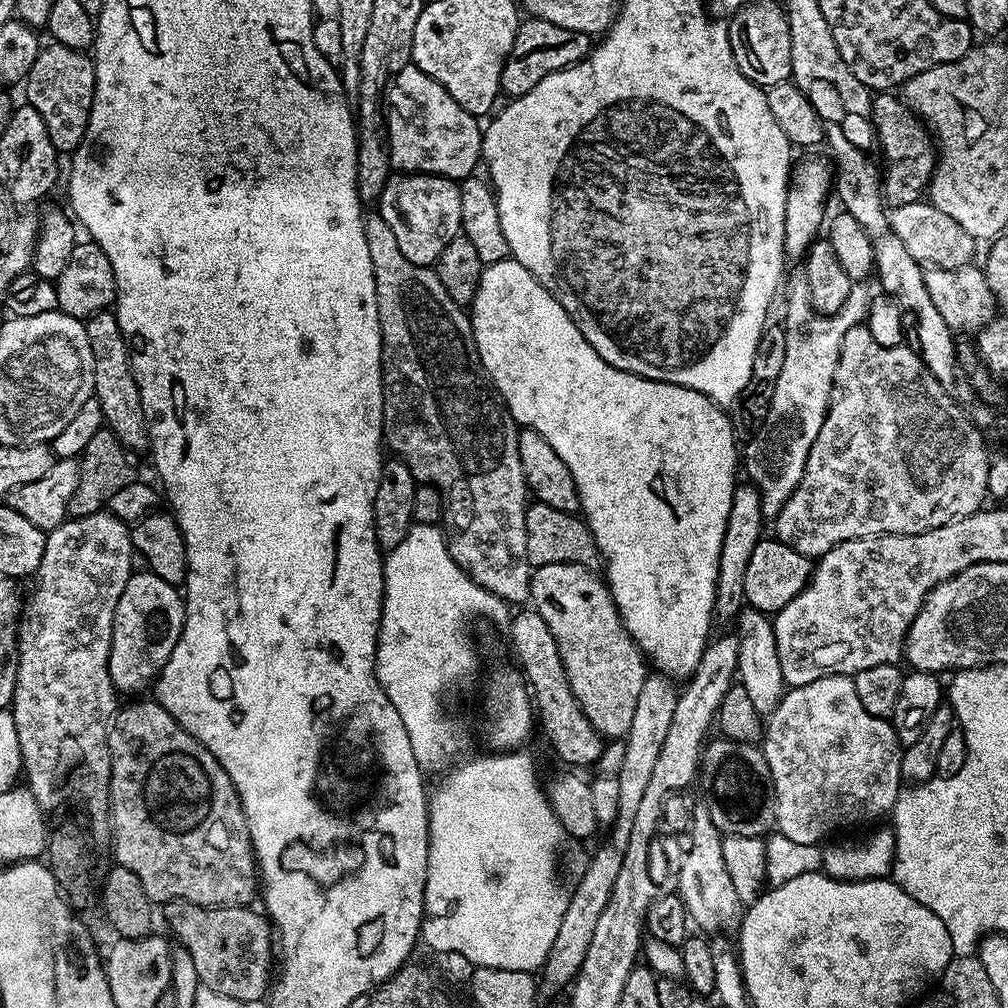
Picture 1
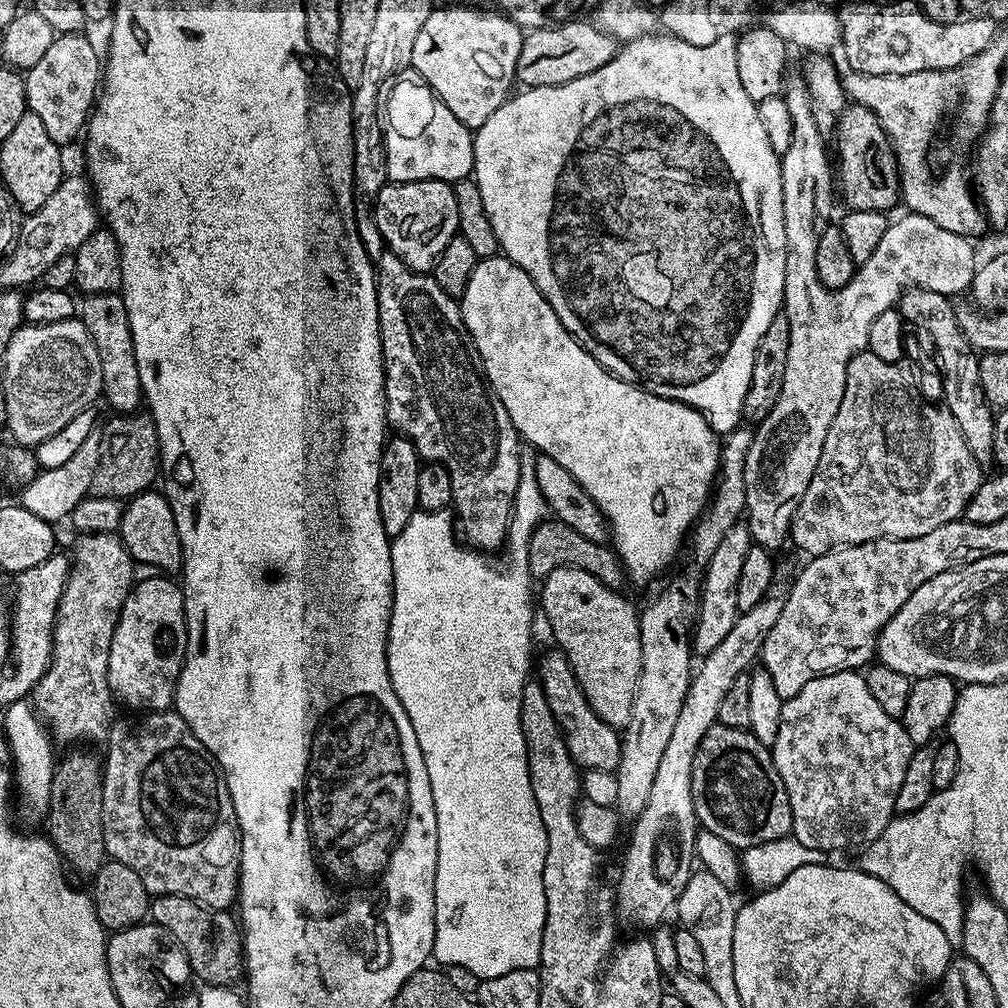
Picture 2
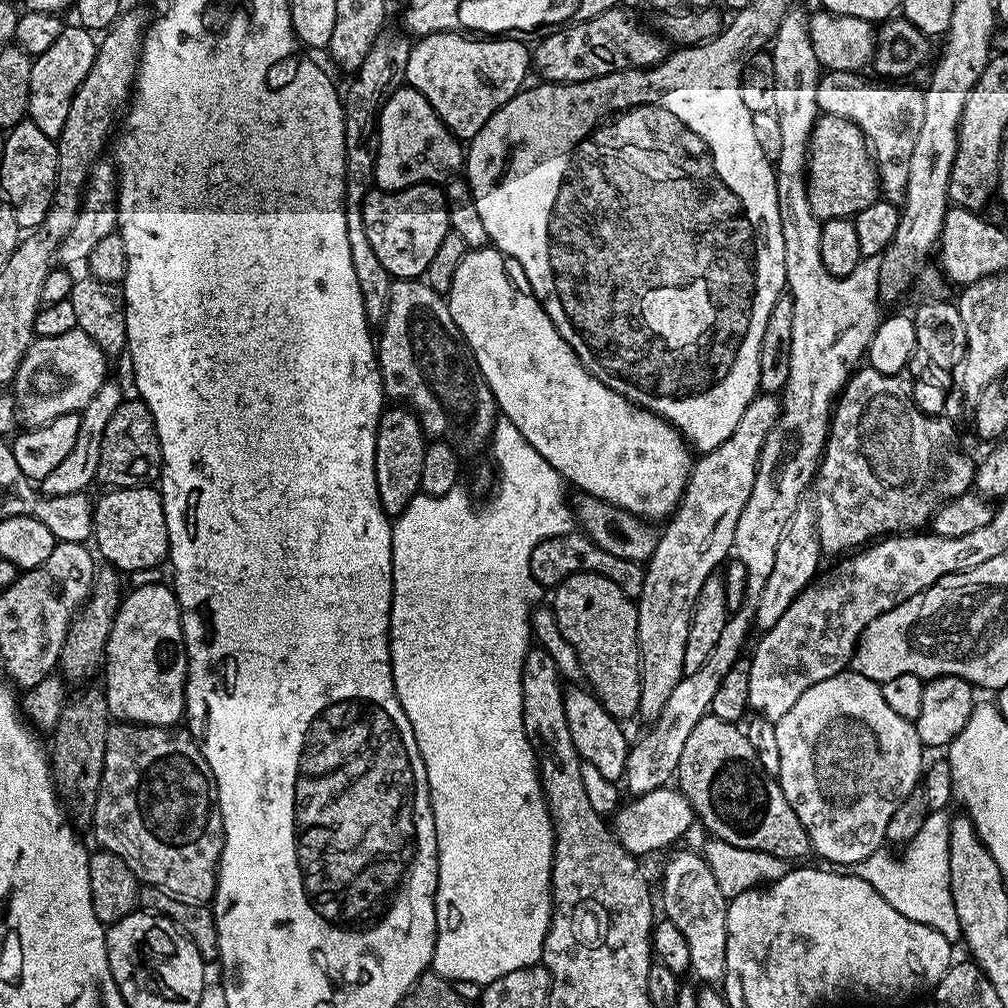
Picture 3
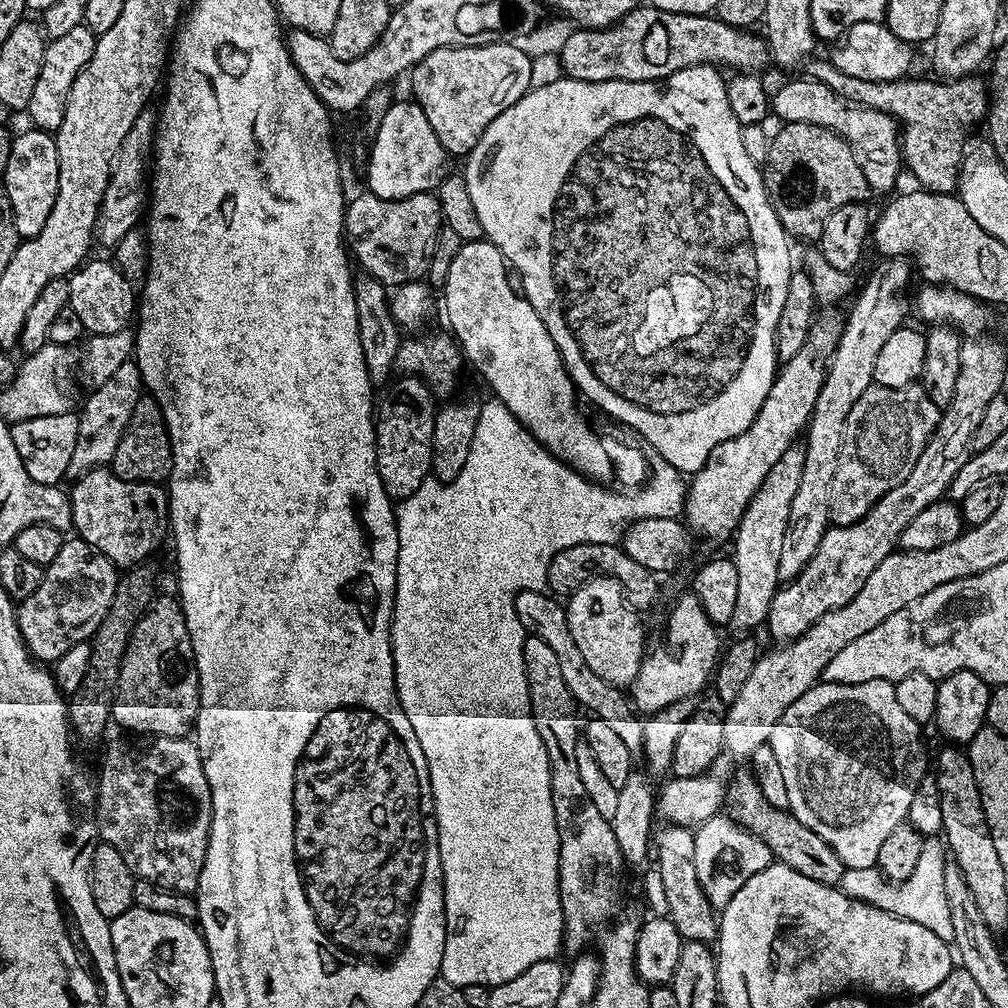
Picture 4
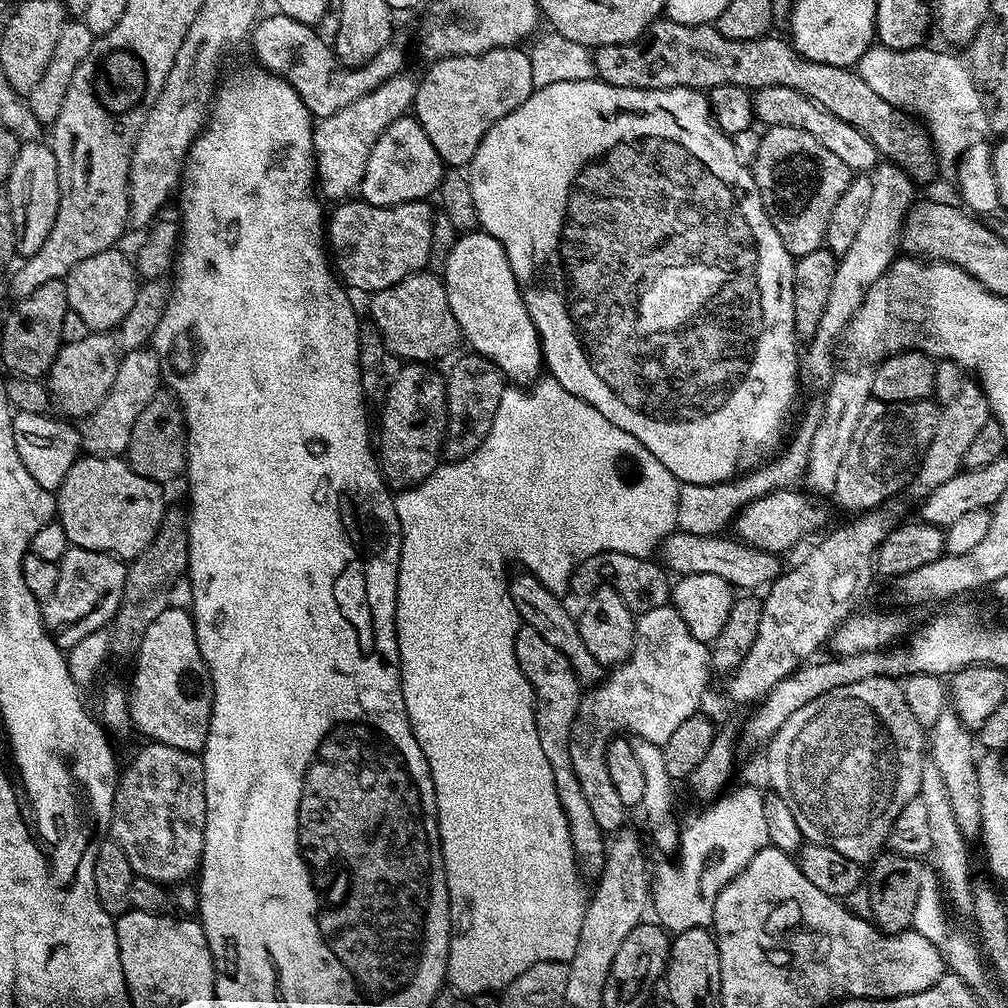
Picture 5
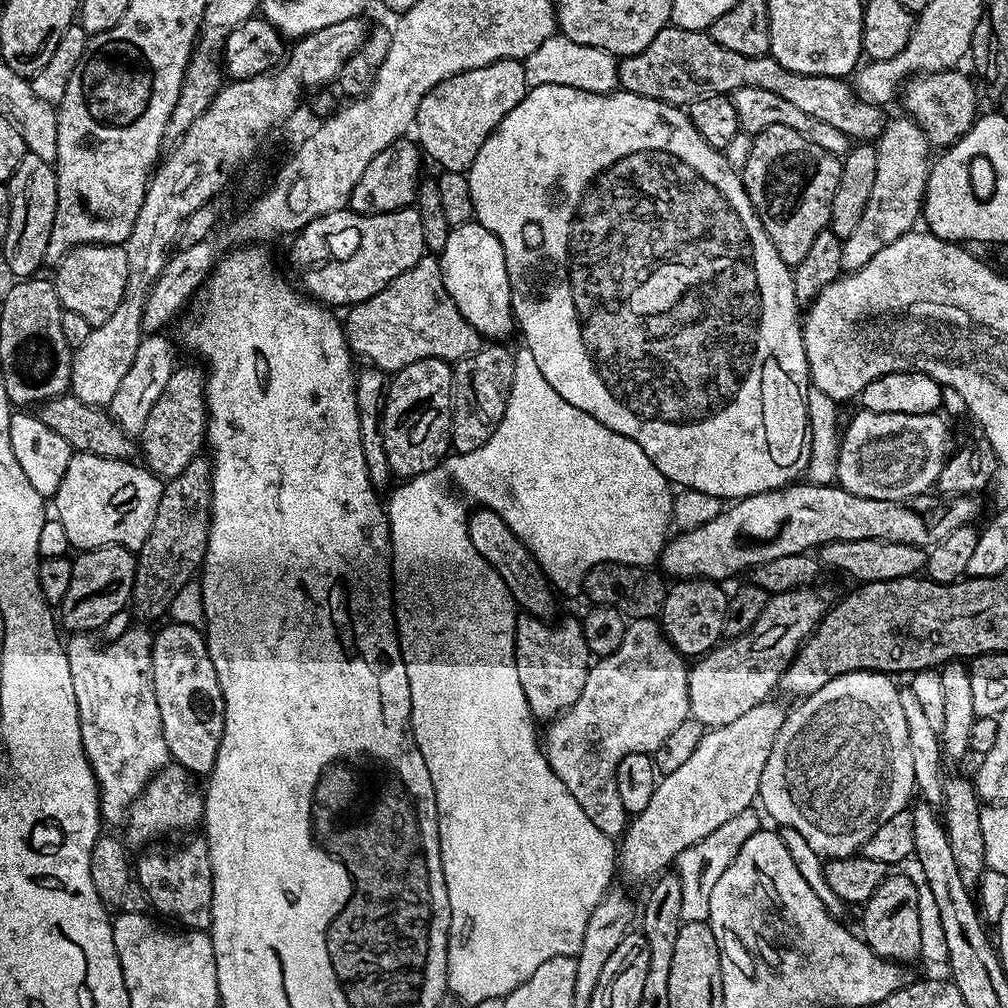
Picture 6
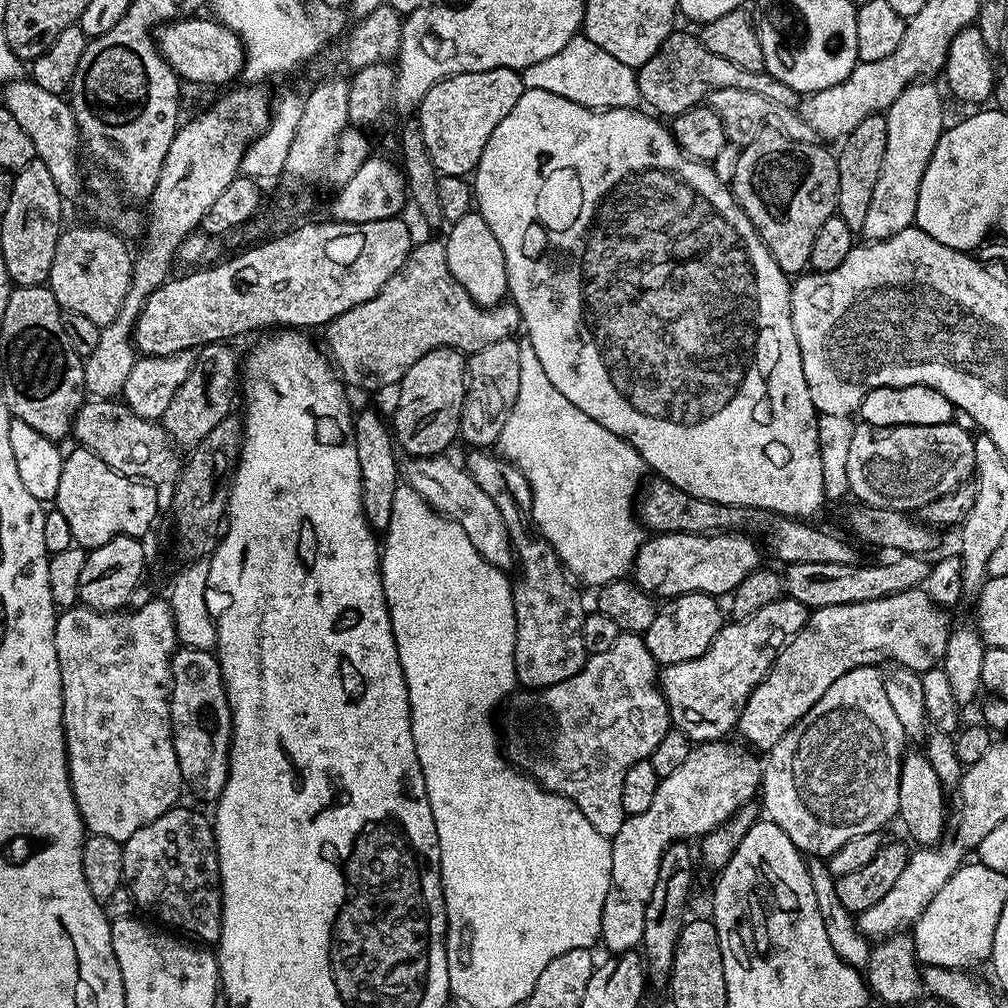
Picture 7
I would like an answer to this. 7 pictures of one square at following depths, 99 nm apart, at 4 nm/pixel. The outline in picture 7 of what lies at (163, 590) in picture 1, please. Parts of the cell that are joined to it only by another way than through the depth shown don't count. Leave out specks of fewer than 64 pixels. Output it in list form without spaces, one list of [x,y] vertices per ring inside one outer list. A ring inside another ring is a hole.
[[[177,647],[172,655],[172,741],[178,758],[180,779],[200,800],[219,800],[228,777],[228,756],[232,752],[232,711],[220,673],[220,662],[212,652]]]

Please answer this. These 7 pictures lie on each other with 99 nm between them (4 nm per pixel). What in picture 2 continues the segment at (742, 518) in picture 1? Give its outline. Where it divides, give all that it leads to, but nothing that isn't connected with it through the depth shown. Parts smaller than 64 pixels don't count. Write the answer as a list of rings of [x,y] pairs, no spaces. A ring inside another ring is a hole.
[[[737,522],[730,526],[730,530],[726,530],[722,542],[718,542],[718,550],[714,550],[707,564],[703,565],[700,607],[696,610],[694,621],[694,648],[701,657],[708,656],[714,646],[722,643],[722,638],[730,634],[734,622],[740,617],[738,578],[742,578],[742,565],[746,562],[746,554],[750,554],[753,547],[747,523]]]

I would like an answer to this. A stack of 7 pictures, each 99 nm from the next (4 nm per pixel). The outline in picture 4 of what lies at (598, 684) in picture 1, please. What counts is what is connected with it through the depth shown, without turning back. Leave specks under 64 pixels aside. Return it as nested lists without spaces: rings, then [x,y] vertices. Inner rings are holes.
[[[596,576],[573,592],[566,600],[570,635],[586,657],[590,670],[615,688],[631,689],[646,655],[641,613],[632,609],[624,588],[614,578]]]

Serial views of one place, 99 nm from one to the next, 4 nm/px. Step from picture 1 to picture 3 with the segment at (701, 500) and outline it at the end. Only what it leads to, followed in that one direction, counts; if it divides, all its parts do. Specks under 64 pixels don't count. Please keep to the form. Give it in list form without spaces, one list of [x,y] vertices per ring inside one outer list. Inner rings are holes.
[[[495,246],[471,249],[462,262],[458,262],[454,282],[446,294],[450,318],[454,318],[454,326],[458,326],[468,349],[474,354],[494,394],[499,415],[509,420],[520,436],[526,438],[565,481],[572,483],[573,480],[579,491],[589,492],[622,510],[630,510],[649,522],[667,521],[680,504],[692,474],[694,456],[684,437],[675,426],[654,415],[649,408],[633,404],[586,371],[535,296],[520,296],[504,264],[506,257]]]

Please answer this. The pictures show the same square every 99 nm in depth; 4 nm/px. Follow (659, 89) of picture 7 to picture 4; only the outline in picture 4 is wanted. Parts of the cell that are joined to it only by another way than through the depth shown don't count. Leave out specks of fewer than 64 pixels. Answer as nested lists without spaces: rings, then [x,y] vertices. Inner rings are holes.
[[[641,6],[626,14],[617,24],[609,28],[577,27],[564,40],[564,45],[558,49],[558,57],[563,68],[563,75],[570,80],[582,82],[610,82],[625,80],[626,82],[646,82],[654,80],[663,82],[670,74],[678,70],[693,68],[699,64],[725,66],[729,64],[732,70],[742,72],[763,73],[764,67],[769,67],[768,42],[763,35],[752,30],[741,30],[734,26],[726,26],[715,14],[699,12],[667,12],[655,6]],[[831,59],[807,61],[807,75],[811,79],[830,86],[842,98],[862,108],[885,112],[902,129],[902,164],[912,171],[919,187],[925,192],[955,193],[960,169],[966,151],[964,139],[976,123],[988,114],[987,83],[979,75],[961,76],[951,83],[935,84],[932,80],[883,80],[870,82],[862,78],[850,78],[832,65]],[[952,84],[952,85],[948,85]]]

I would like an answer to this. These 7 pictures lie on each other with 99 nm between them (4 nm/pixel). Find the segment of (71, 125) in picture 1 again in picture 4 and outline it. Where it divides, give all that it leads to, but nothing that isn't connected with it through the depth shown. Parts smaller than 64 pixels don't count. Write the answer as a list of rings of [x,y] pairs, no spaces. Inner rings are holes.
[[[82,23],[74,26],[74,30],[62,34],[62,38],[54,38],[45,43],[42,71],[38,73],[38,83],[34,85],[26,109],[26,116],[32,119],[31,123],[41,128],[43,132],[55,134],[62,126],[62,118],[66,118],[66,102],[70,98],[70,86],[74,86],[74,78],[78,78],[86,62],[90,62],[90,54],[94,54],[96,37]]]

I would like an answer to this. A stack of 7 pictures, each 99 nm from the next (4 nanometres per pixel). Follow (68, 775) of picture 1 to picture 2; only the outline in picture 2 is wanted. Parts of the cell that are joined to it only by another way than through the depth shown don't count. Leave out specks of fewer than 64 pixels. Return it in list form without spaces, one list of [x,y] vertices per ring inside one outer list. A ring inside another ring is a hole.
[[[89,532],[79,537],[80,541],[73,546],[70,551],[70,567],[68,570],[68,581],[62,590],[62,596],[56,607],[56,621],[52,627],[52,657],[48,662],[48,669],[42,674],[42,678],[32,689],[30,693],[30,703],[35,709],[37,716],[46,725],[53,741],[68,744],[64,746],[76,746],[79,740],[100,740],[100,742],[107,741],[108,730],[112,727],[114,713],[112,713],[112,704],[114,705],[114,697],[110,686],[108,685],[108,663],[110,662],[110,642],[114,638],[114,630],[116,623],[120,617],[120,608],[126,602],[129,592],[132,591],[134,585],[130,578],[130,570],[134,563],[131,554],[126,550],[124,543],[120,541],[119,535],[110,532]]]

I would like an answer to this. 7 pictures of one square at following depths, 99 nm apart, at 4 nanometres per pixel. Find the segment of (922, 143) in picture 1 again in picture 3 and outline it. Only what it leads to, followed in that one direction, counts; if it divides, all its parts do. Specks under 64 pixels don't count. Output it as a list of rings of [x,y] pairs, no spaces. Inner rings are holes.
[[[817,116],[808,140],[806,175],[811,213],[821,222],[855,218],[882,196],[880,175],[876,172],[876,161],[872,159],[864,131],[846,118]]]

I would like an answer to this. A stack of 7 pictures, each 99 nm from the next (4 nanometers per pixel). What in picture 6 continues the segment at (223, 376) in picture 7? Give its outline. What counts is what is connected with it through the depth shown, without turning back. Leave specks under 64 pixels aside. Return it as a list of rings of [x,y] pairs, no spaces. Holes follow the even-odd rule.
[[[177,367],[170,374],[170,382],[162,389],[162,395],[158,402],[154,402],[150,414],[146,417],[146,426],[141,430],[138,437],[138,448],[144,452],[143,463],[149,472],[153,472],[161,478],[171,478],[182,474],[186,466],[195,456],[201,455],[202,449],[206,444],[206,433],[208,431],[208,399],[204,397],[205,381],[202,379],[202,372],[196,368]]]

